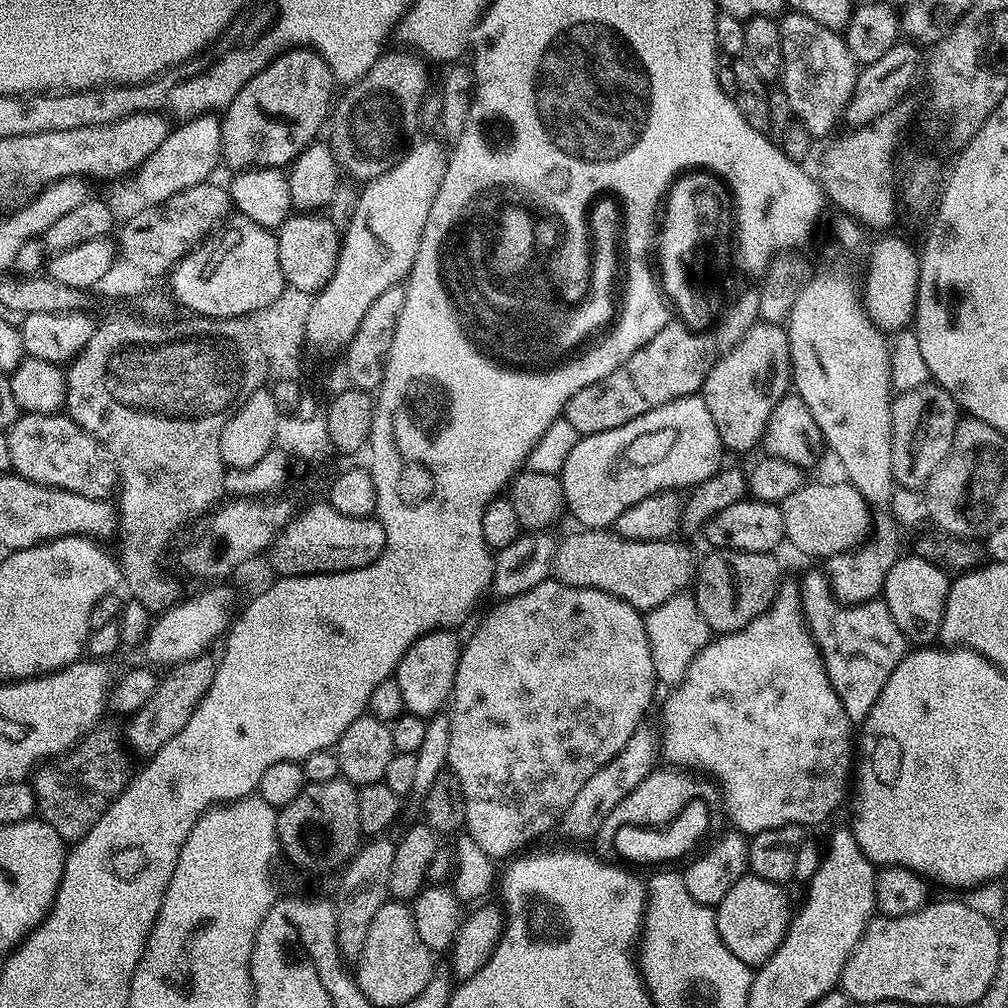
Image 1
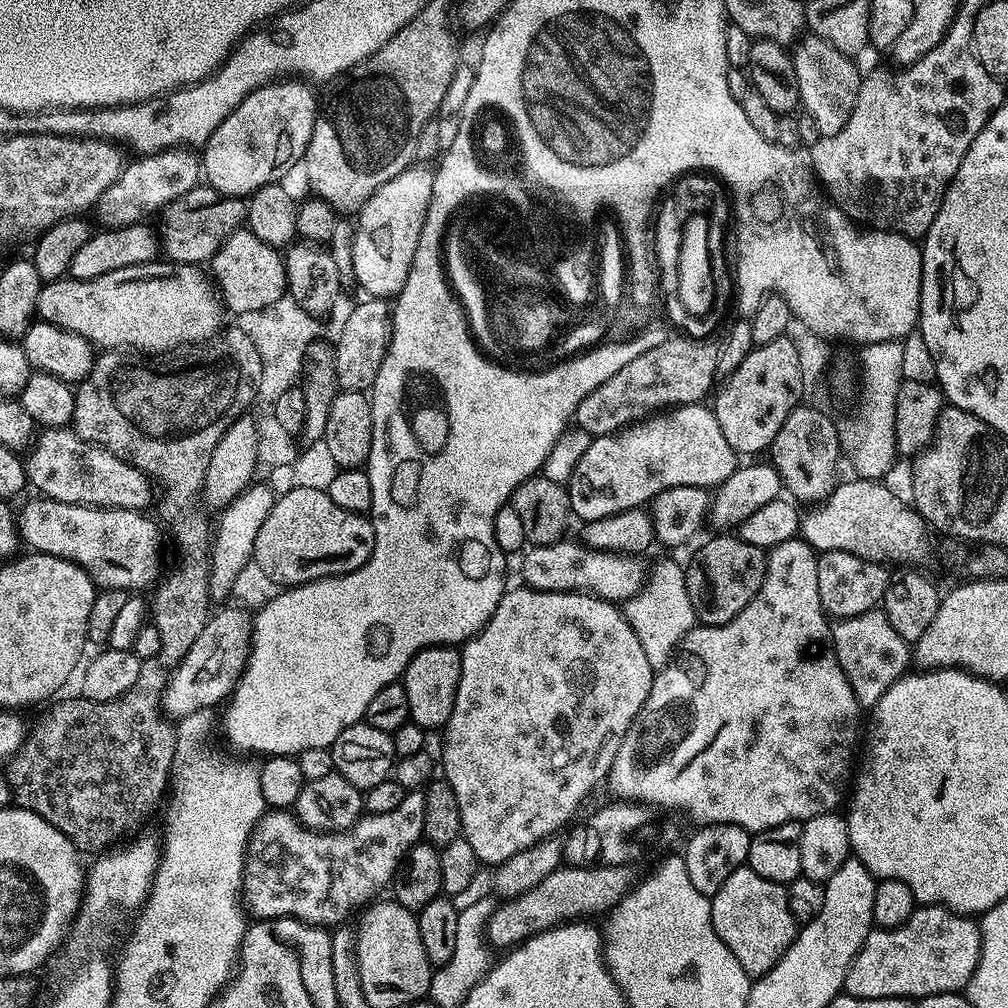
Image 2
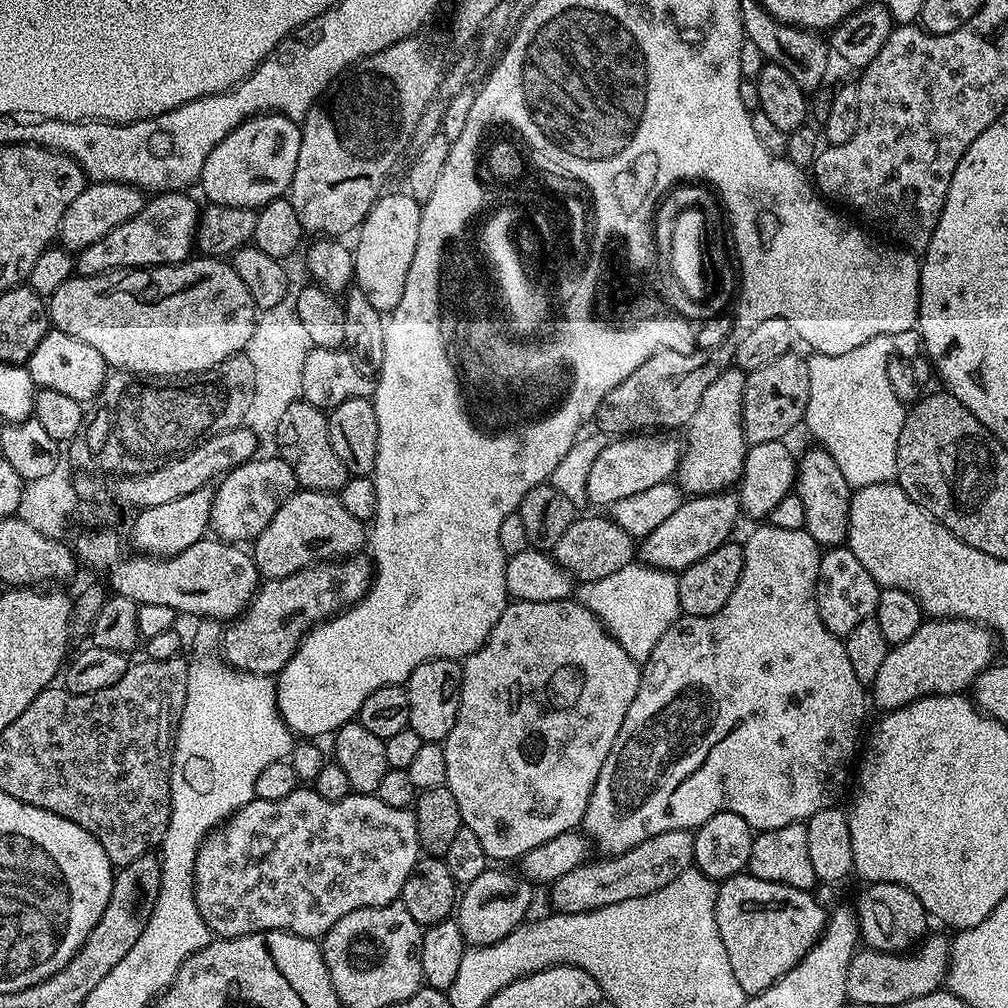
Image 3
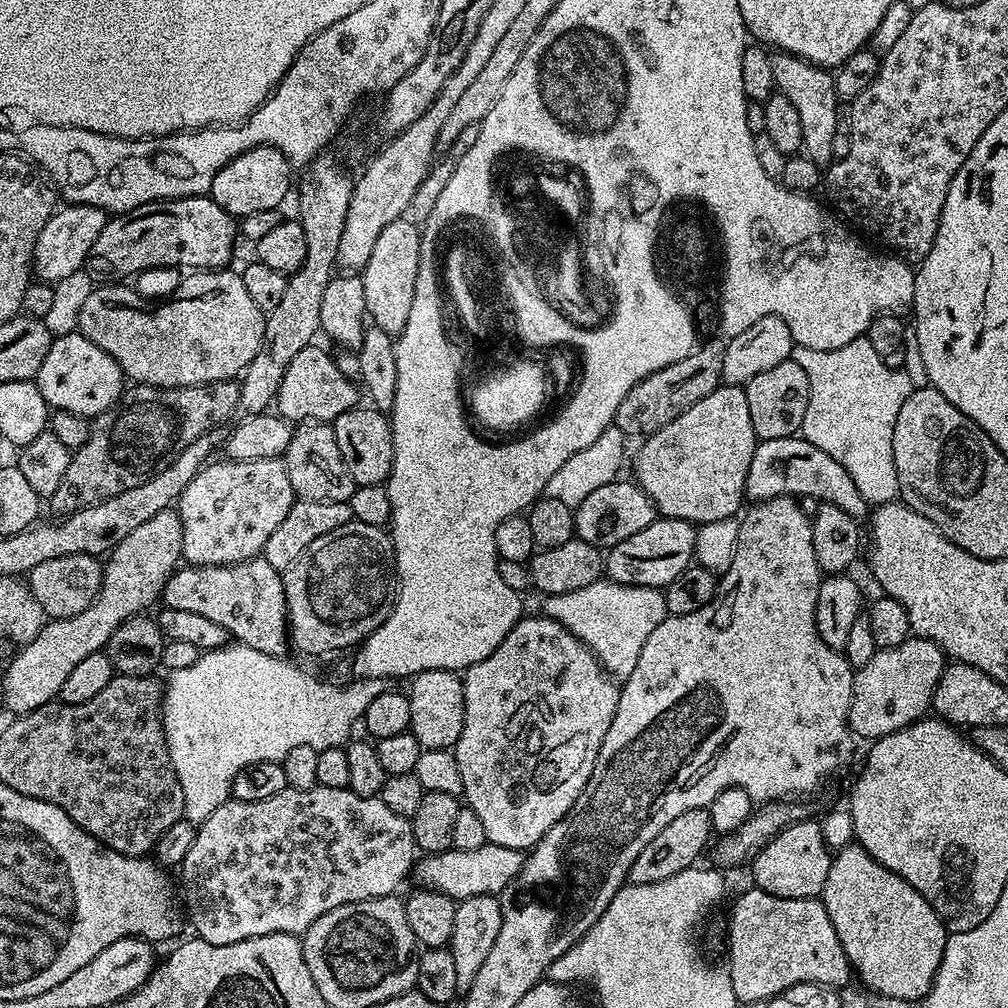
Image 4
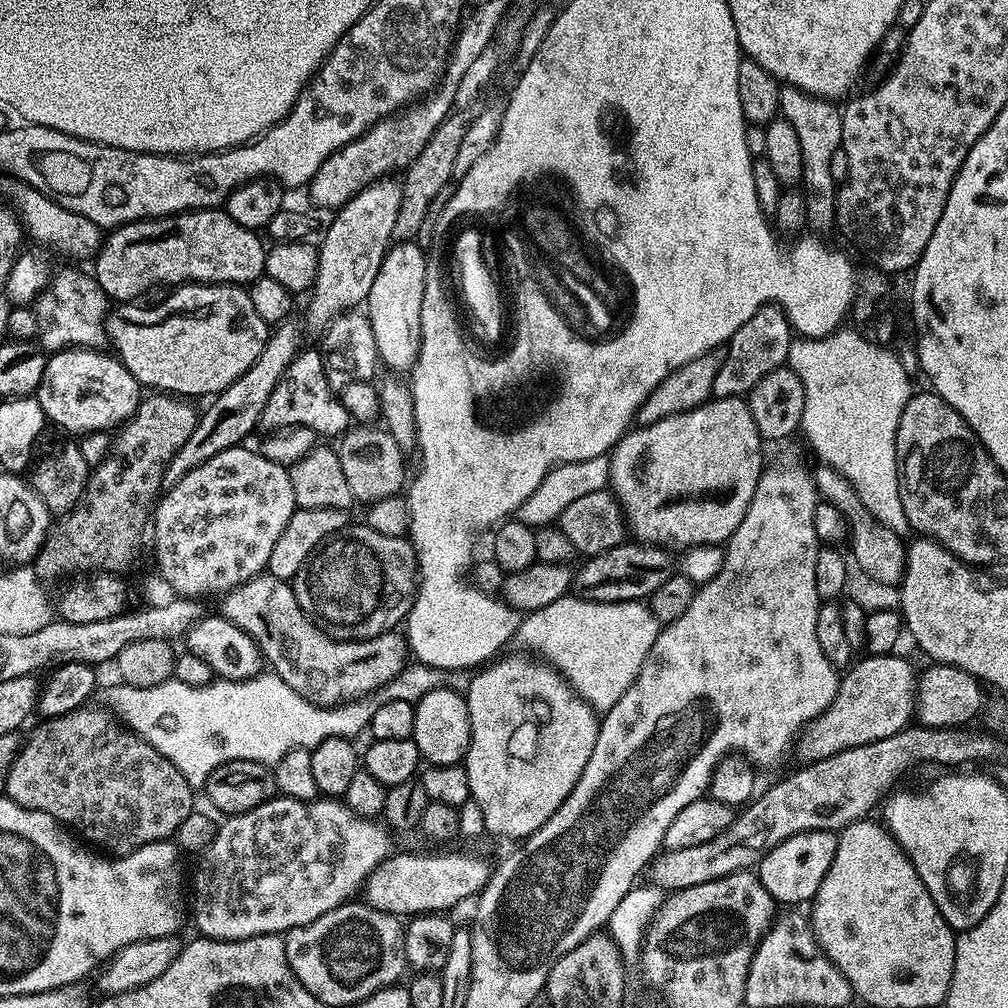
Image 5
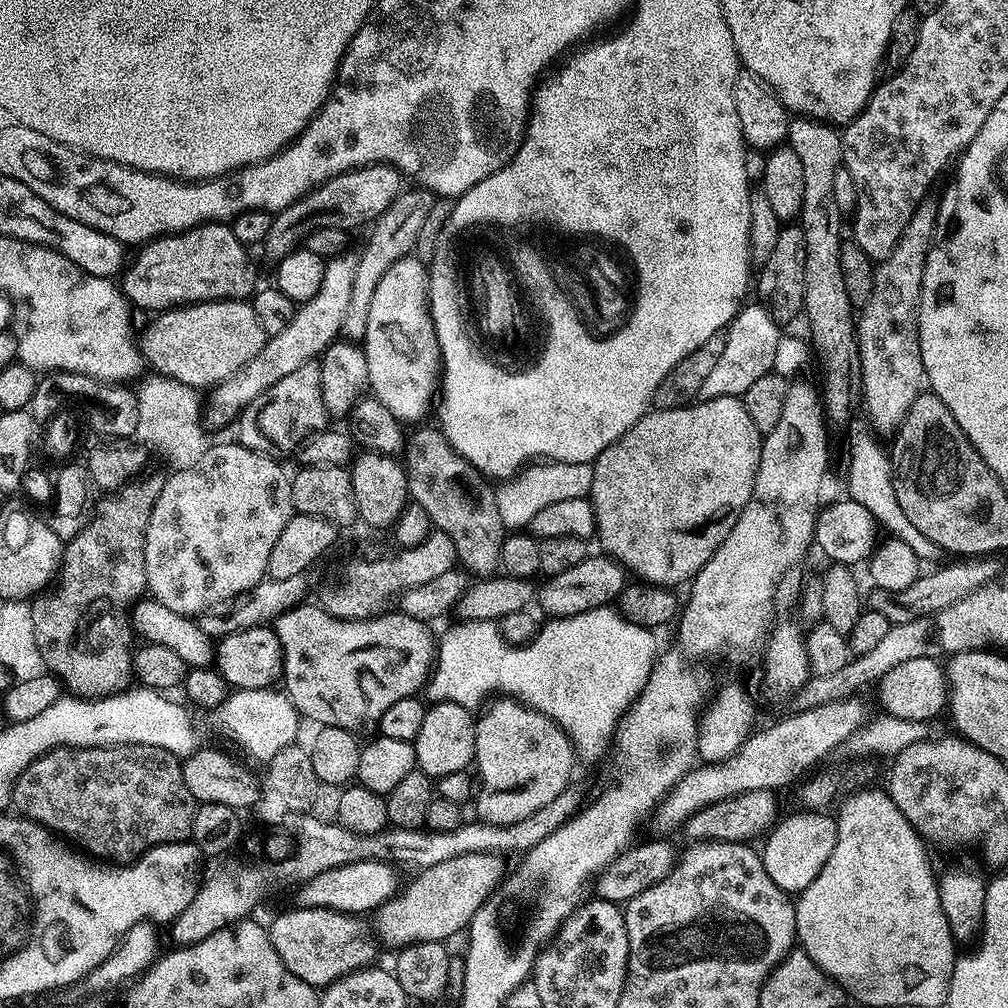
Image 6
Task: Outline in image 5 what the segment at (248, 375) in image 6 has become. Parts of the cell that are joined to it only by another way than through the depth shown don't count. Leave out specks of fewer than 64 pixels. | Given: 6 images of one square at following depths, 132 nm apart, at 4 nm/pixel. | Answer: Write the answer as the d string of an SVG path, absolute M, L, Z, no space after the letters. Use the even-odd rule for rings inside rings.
M392 178L378 180L335 209L330 230L326 230L324 241L318 245L318 278L310 289L312 301L308 304L310 327L323 330L329 320L367 301L370 286L374 286L374 278L390 247L394 218L402 202L402 187L394 181Z

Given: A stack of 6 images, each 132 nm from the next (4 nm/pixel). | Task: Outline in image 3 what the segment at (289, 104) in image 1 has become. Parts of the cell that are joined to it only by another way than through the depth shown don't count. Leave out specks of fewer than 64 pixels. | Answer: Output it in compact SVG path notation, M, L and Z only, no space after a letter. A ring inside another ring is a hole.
M262 112L243 120L206 157L206 166L202 166L198 181L205 201L259 210L271 200L281 199L292 184L294 166L298 166L300 130L297 121L280 112Z

